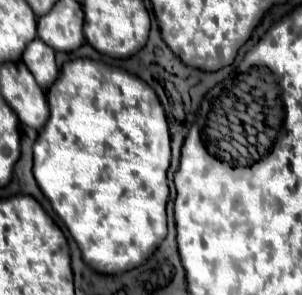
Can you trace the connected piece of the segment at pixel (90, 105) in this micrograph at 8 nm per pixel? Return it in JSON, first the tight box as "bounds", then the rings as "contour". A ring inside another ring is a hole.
{"bounds":[34,58,170,276],"contour":[[[78,58],[78,60],[66,62],[62,66],[60,78],[56,80],[56,84],[52,84],[52,88],[48,88],[46,98],[48,98],[48,106],[50,106],[50,118],[48,118],[48,124],[40,130],[38,140],[34,144],[34,178],[38,182],[42,194],[50,200],[54,212],[58,214],[58,218],[64,222],[64,226],[68,228],[68,232],[76,240],[76,244],[82,252],[82,260],[94,272],[116,276],[116,274],[128,272],[128,270],[144,264],[166,236],[166,202],[169,200],[166,172],[170,166],[170,132],[168,122],[166,122],[166,114],[164,114],[164,108],[162,108],[158,96],[154,94],[154,90],[146,82],[142,82],[138,76],[128,74],[126,70],[106,68],[100,62],[88,60],[88,58]]]}

